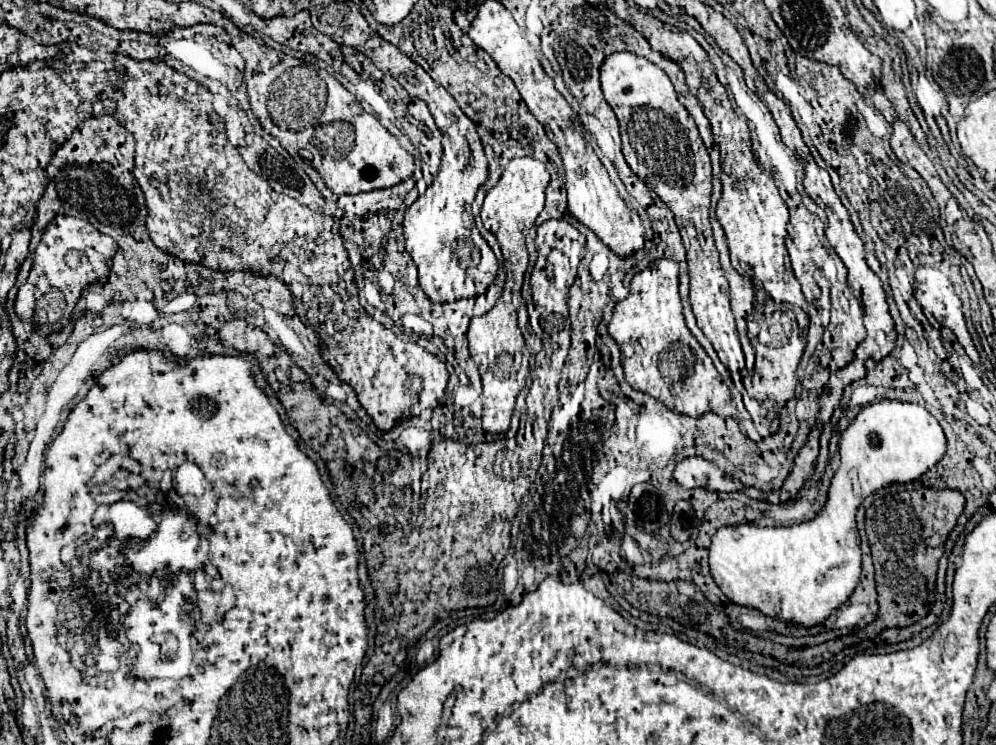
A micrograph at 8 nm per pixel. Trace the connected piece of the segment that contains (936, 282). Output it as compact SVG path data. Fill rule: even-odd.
M919 267L915 271L915 299L919 301L919 305L925 309L925 311L931 311L931 315L943 325L943 327L949 327L959 343L963 345L965 351L975 351L975 345L973 345L973 339L969 337L967 333L967 327L965 327L965 319L963 319L963 311L961 311L961 299L953 293L953 287L951 287L951 281L935 267Z

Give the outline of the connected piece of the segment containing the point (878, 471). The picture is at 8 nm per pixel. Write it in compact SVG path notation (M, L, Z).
M883 399L863 407L839 439L841 465L831 479L829 497L823 509L805 523L789 527L757 527L753 523L721 527L709 547L709 567L717 587L737 605L759 609L769 617L793 621L803 627L817 625L829 617L833 609L843 605L859 583L861 547L855 527L855 511L859 503L873 491L889 483L909 483L919 479L945 455L945 435L937 419L917 403L901 403Z

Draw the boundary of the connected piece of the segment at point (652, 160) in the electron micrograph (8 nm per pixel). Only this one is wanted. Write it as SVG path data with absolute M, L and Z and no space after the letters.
M611 53L599 67L599 81L605 101L615 113L623 115L621 141L623 155L631 171L653 189L661 201L673 211L675 223L687 249L689 267L689 299L699 329L713 343L721 363L739 373L745 367L743 351L737 337L735 319L729 307L729 285L719 267L719 253L713 243L709 225L709 197L711 197L711 161L699 137L697 125L679 103L673 83L649 59L635 53Z

